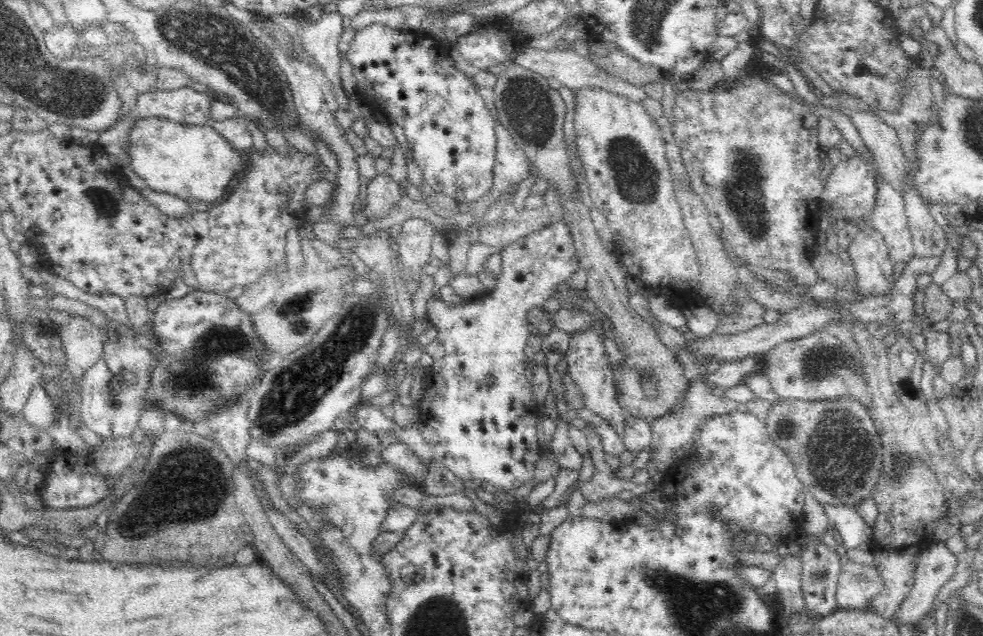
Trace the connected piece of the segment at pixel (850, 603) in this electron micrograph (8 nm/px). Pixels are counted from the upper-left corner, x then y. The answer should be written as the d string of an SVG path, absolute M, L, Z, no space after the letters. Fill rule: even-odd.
M843 561L836 601L840 609L869 609L869 604L884 590L884 581L875 565Z

